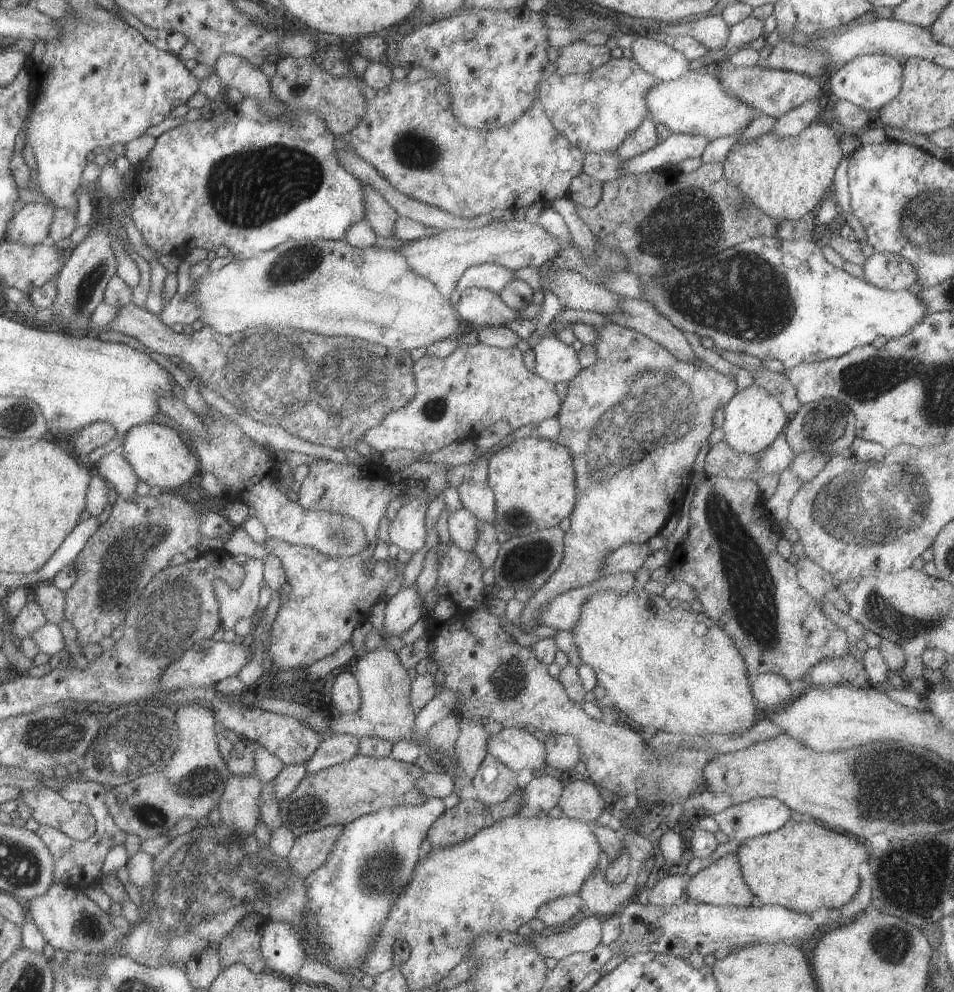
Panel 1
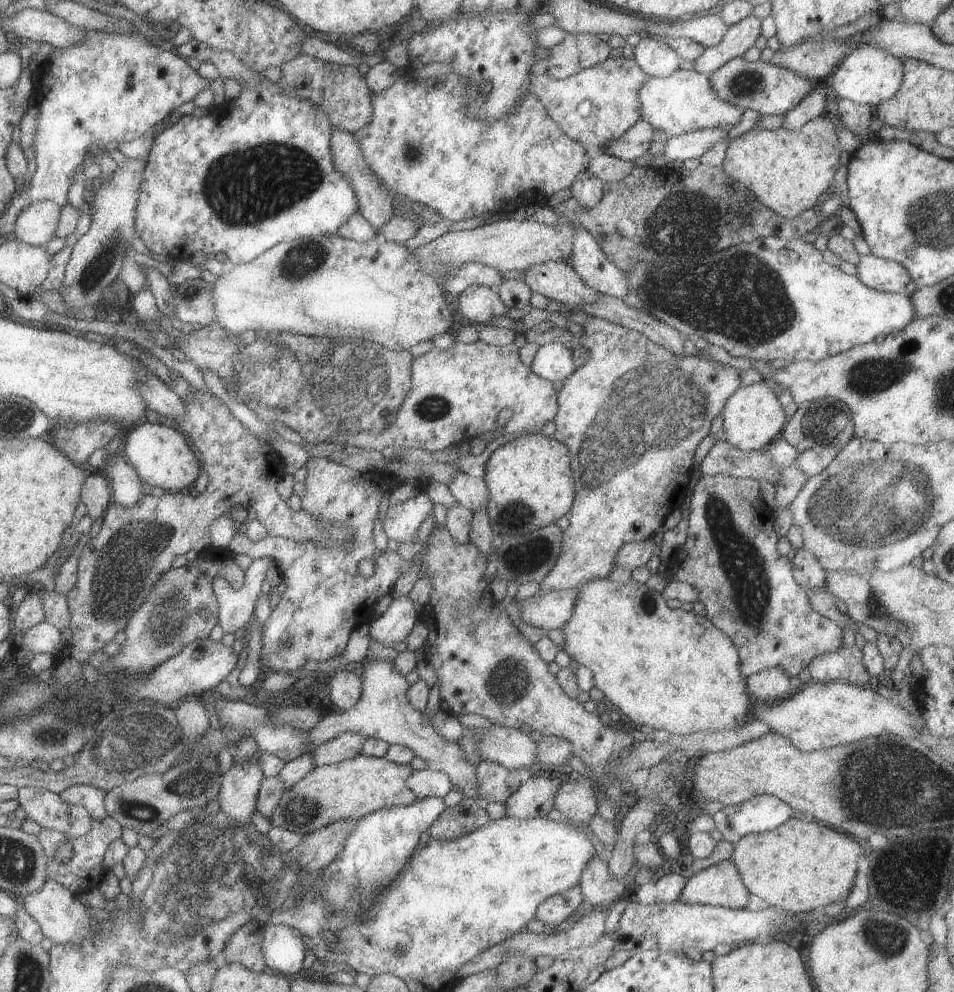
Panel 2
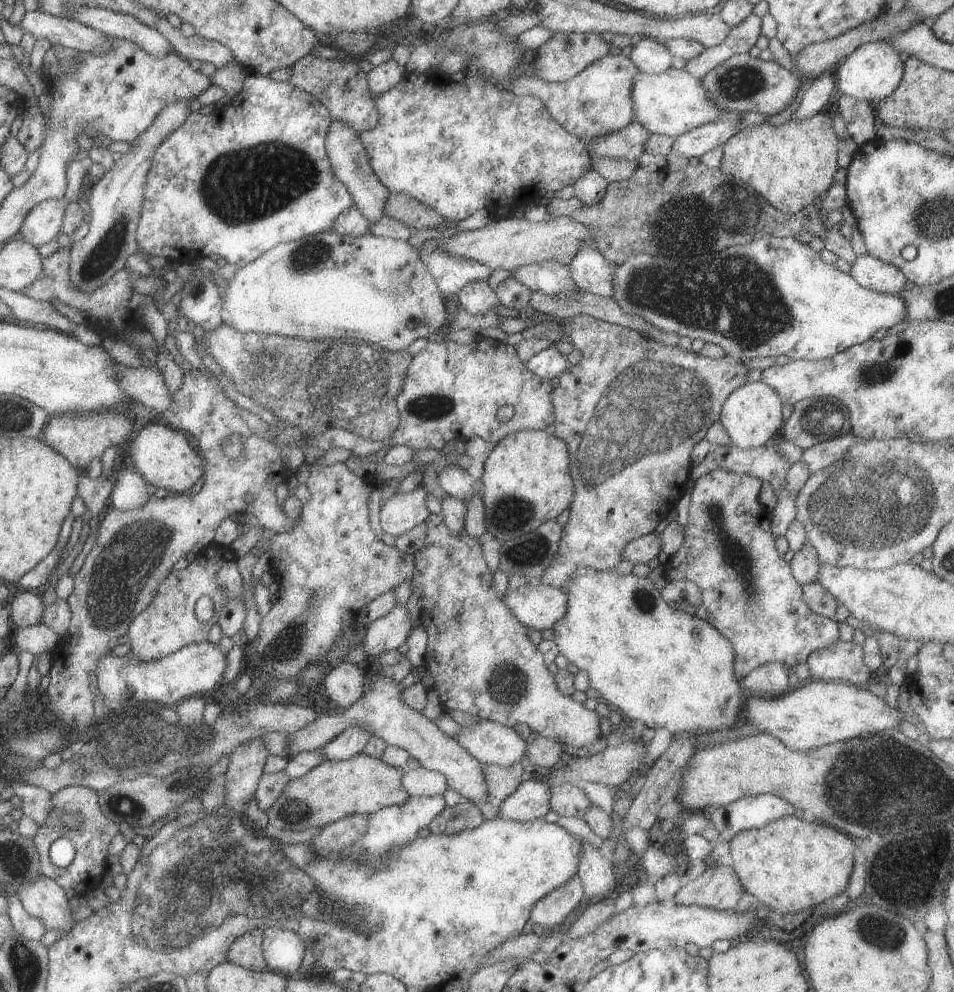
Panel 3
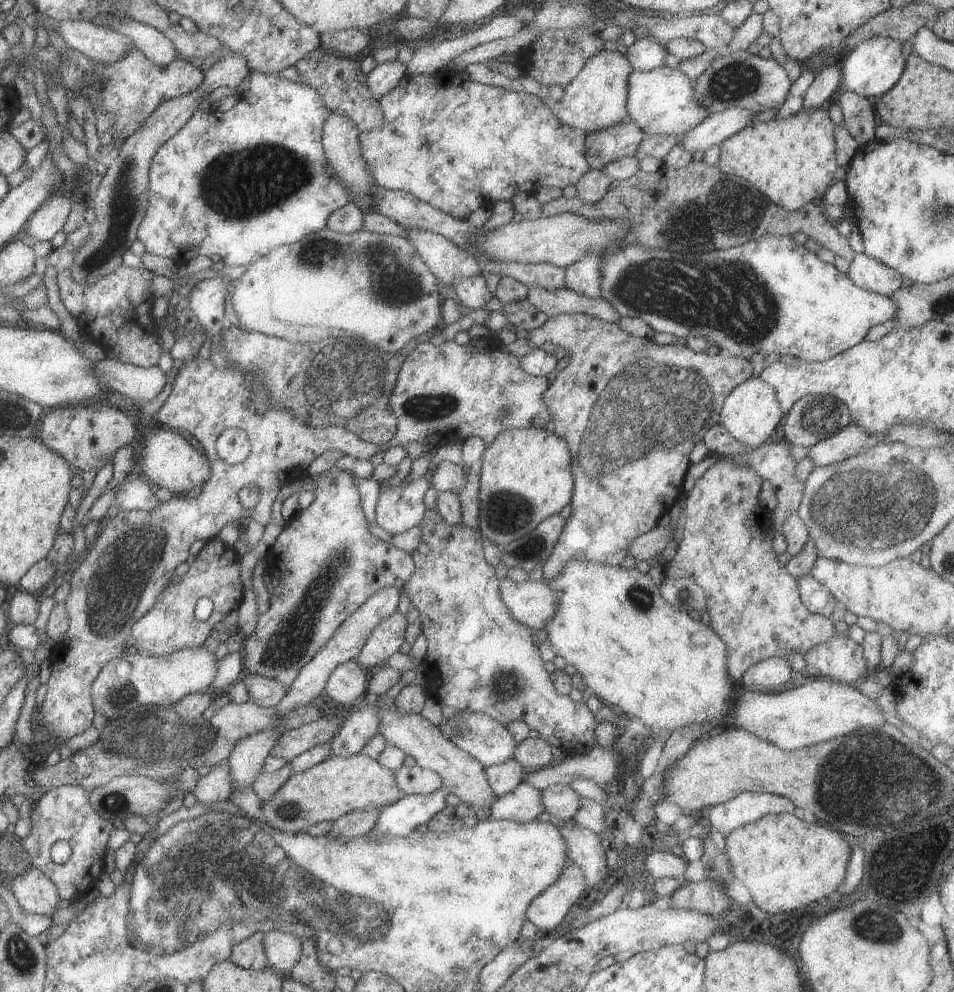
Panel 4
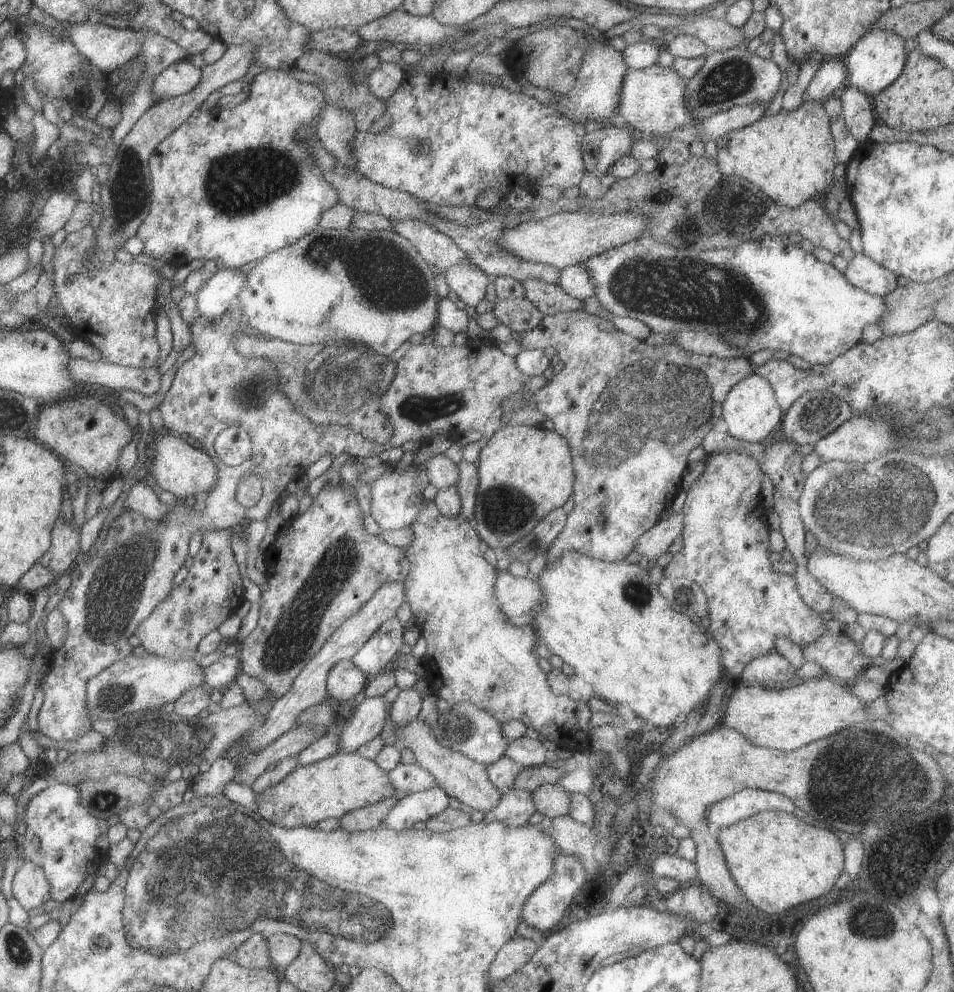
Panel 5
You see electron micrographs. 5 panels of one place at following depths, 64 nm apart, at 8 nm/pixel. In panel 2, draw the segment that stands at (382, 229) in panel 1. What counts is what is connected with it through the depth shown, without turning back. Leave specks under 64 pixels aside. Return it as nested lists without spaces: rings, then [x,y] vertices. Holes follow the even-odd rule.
[[[336,129],[332,130],[330,139],[330,148],[332,153],[332,162],[341,175],[344,175],[351,184],[358,201],[358,214],[364,220],[367,220],[374,229],[381,229],[393,217],[394,206],[388,198],[388,192],[375,178],[375,174],[366,166],[361,150],[351,133],[342,132]]]

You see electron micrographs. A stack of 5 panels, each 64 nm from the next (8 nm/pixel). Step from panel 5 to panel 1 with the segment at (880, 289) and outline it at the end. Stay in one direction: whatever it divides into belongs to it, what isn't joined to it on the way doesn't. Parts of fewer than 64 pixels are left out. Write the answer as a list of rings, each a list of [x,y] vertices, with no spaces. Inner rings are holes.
[[[874,253],[866,258],[861,268],[865,282],[887,291],[907,289],[917,279],[914,267],[905,258],[892,253]]]

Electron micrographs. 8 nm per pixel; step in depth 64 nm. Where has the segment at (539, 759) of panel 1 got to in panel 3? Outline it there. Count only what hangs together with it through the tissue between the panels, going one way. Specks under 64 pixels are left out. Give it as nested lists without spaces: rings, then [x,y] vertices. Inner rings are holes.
[[[476,718],[469,727],[461,727],[460,732],[453,737],[456,742],[473,756],[480,764],[498,765],[509,767],[515,763],[524,763],[523,758],[528,746],[527,740],[523,740],[511,727],[490,722],[486,719]]]

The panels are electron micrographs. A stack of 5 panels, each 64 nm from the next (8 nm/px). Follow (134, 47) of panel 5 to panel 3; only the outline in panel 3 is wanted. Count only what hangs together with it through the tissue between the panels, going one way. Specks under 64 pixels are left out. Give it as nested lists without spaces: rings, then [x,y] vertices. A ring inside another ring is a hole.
[[[38,9],[34,12],[25,12],[19,28],[35,39],[44,38],[51,45],[76,51],[99,55],[110,47],[109,37],[100,31],[88,28],[73,19],[44,14]]]

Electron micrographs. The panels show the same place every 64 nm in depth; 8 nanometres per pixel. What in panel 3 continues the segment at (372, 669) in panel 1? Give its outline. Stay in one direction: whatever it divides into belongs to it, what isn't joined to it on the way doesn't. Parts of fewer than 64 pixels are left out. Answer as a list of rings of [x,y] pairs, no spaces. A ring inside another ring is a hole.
[[[379,674],[372,676],[365,684],[364,694],[341,715],[331,717],[319,715],[314,722],[288,735],[290,753],[288,758],[302,751],[321,749],[343,730],[350,727],[362,727],[372,737],[381,738],[386,745],[394,745],[405,750],[420,763],[422,768],[443,774],[448,789],[457,792],[462,798],[477,805],[483,802],[489,803],[480,763],[453,737],[446,736],[438,730],[434,722],[412,710],[402,700],[402,691],[399,681],[394,681],[394,675],[391,677]]]

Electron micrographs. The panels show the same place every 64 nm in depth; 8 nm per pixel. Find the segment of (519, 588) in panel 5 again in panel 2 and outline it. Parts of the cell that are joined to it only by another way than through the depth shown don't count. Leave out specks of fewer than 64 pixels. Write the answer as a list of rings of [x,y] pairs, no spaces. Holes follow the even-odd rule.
[[[577,589],[538,590],[531,598],[523,601],[513,598],[513,601],[520,605],[520,618],[524,623],[547,632],[550,629],[563,629],[573,615],[577,596]]]

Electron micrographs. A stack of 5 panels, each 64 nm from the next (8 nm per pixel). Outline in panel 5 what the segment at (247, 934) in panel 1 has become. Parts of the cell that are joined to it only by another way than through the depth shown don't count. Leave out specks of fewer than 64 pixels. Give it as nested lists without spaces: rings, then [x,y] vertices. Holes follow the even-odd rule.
[[[254,933],[249,936],[230,957],[238,966],[247,969],[273,969],[269,959],[266,938]]]

